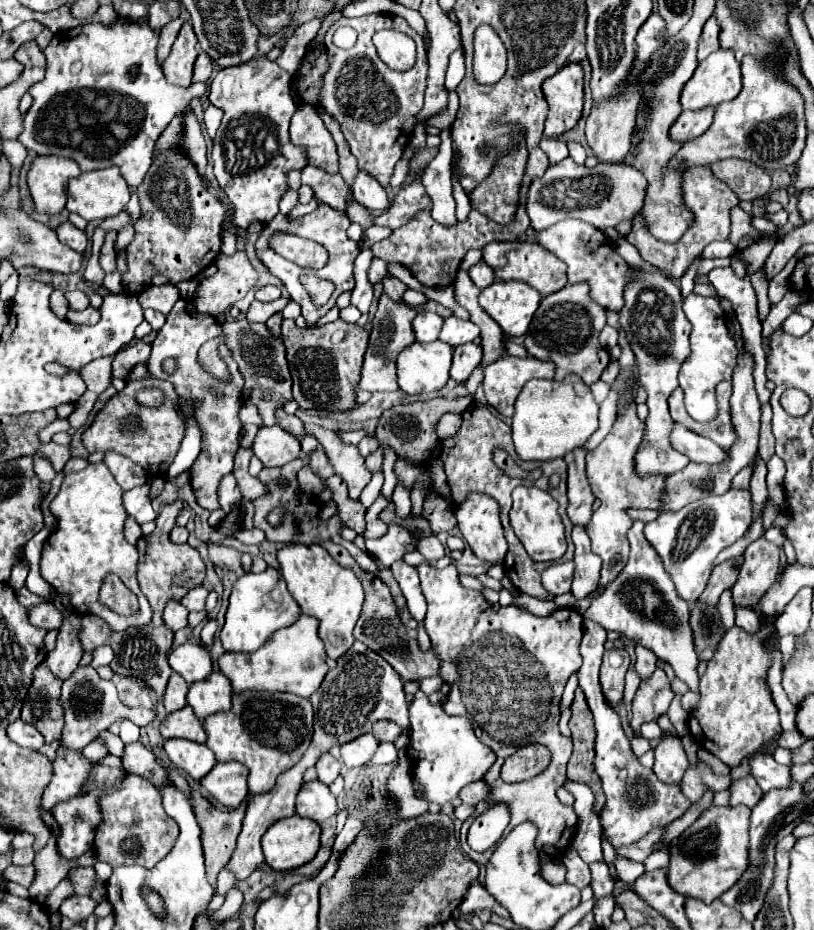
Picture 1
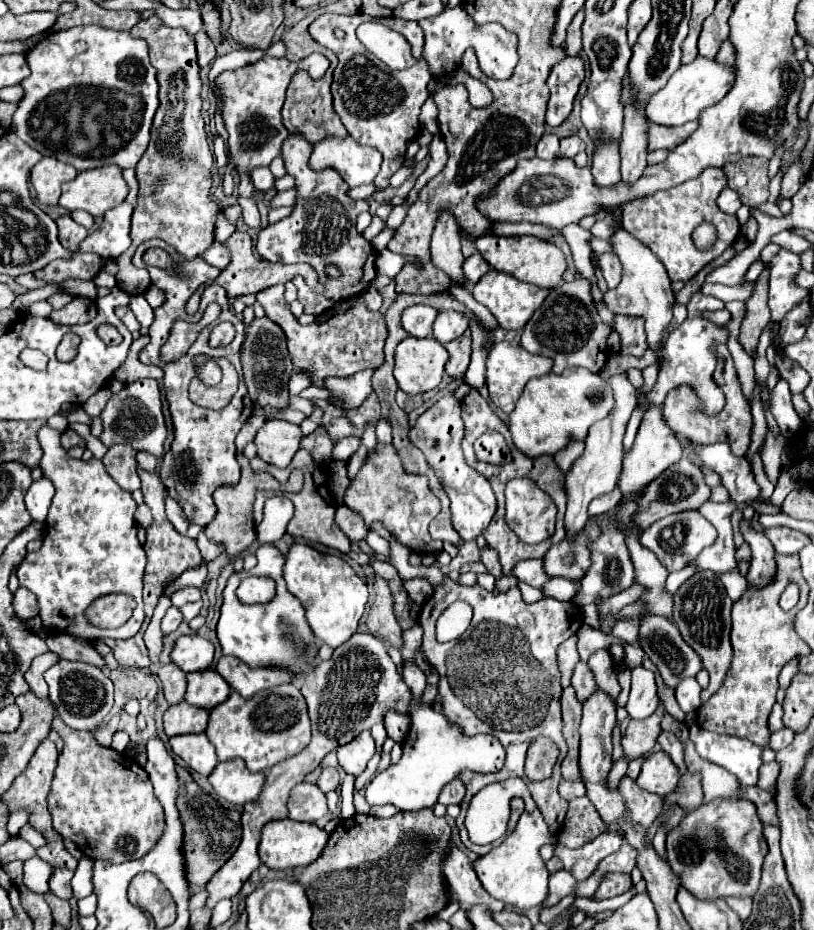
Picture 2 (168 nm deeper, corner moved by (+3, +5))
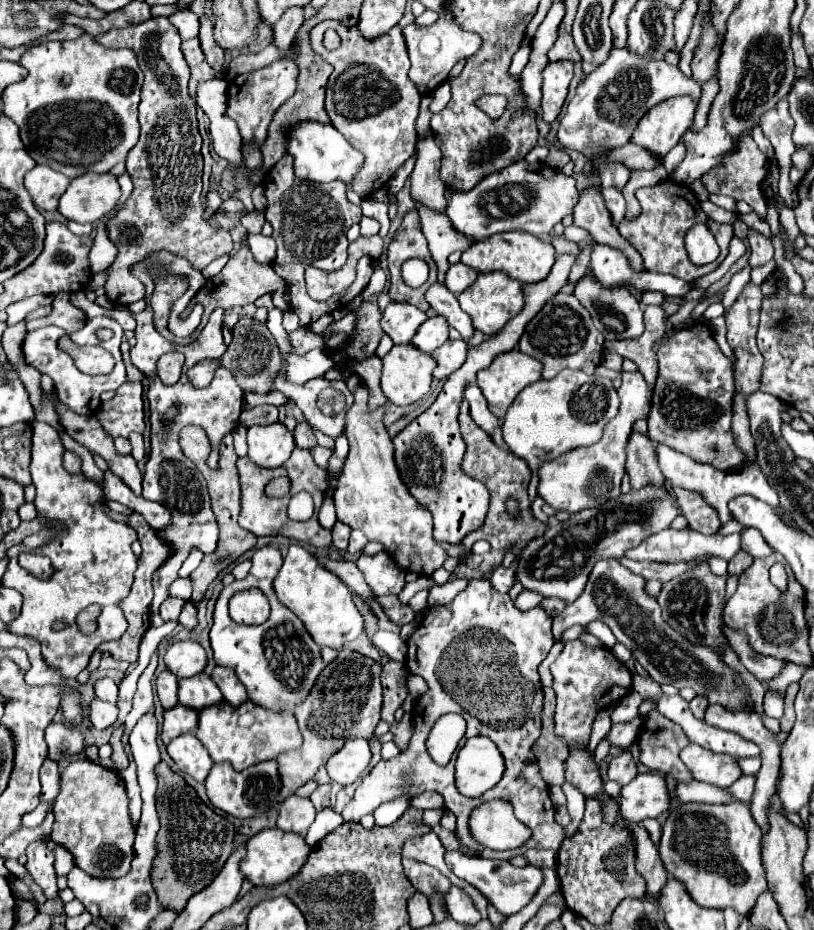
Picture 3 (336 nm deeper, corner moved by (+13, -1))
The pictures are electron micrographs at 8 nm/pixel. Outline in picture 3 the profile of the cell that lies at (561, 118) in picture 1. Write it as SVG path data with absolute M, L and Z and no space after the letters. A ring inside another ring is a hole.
M554 61L548 63L544 69L544 83L542 83L542 119L546 123L552 123L564 105L568 85L572 79L572 61Z

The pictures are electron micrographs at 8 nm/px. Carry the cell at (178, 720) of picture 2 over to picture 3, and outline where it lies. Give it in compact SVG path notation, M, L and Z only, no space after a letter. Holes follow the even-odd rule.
M176 705L164 713L164 725L162 725L162 741L168 745L174 737L182 733L192 733L198 725L198 711L190 709L186 705Z

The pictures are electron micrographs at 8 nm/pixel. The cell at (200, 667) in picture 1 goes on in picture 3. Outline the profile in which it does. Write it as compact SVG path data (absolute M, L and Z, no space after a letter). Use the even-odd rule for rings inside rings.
M178 641L168 647L164 655L164 663L178 679L184 679L184 677L194 677L196 673L202 673L208 659L200 643Z

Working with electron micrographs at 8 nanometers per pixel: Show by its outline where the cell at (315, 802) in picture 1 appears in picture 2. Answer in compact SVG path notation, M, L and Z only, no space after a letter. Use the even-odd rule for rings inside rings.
M300 783L290 791L290 819L294 821L318 821L328 813L326 795L312 783Z

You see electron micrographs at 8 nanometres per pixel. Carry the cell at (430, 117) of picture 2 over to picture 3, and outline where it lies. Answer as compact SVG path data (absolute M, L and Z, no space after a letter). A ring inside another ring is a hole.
M444 83L432 93L432 103L430 104L432 113L439 113L448 103L448 99L450 99L450 87L448 87L448 83Z

